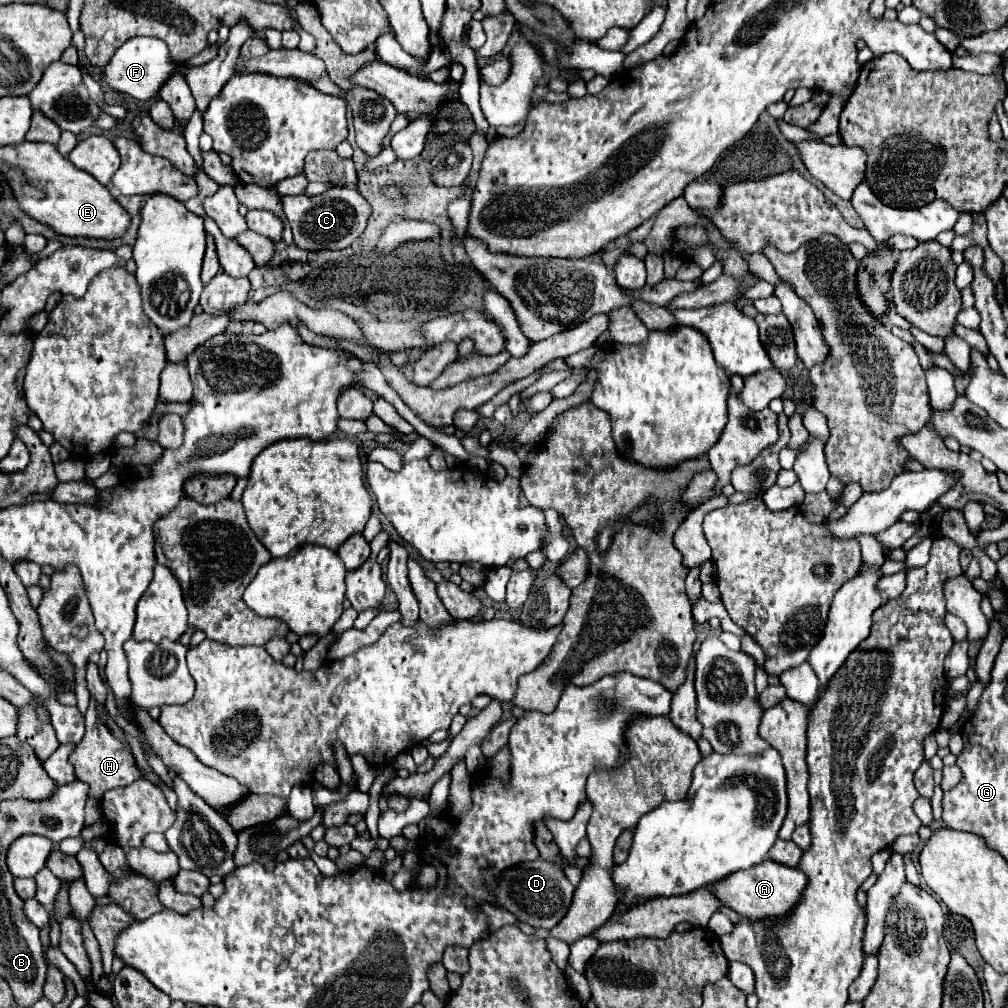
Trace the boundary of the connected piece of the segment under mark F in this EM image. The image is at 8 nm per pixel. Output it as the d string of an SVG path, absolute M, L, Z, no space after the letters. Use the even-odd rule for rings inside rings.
M132 38L126 44L122 44L116 54L112 56L110 64L104 68L104 86L128 96L134 96L136 100L150 100L154 96L160 94L160 88L170 80L170 76L174 74L182 74L186 76L188 68L192 68L194 64L190 62L182 62L182 60L172 60L168 46L164 44L164 40L160 38Z

